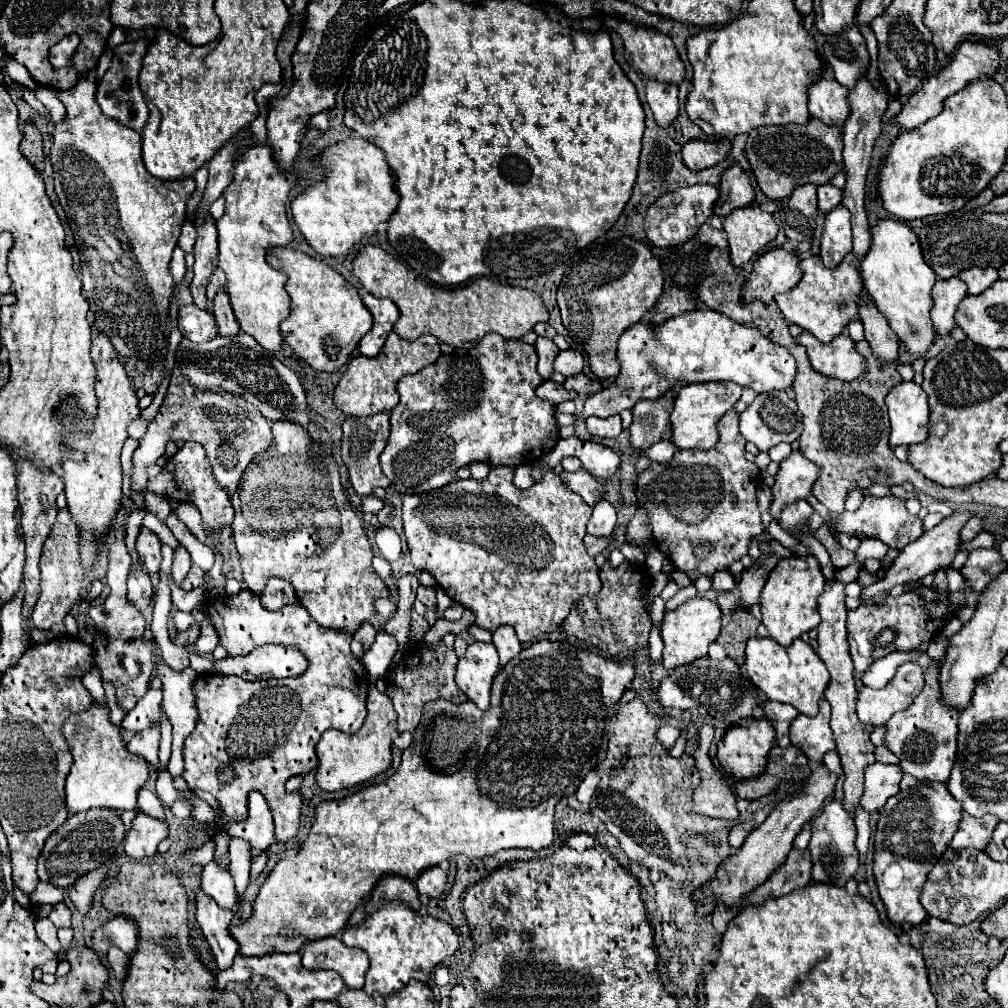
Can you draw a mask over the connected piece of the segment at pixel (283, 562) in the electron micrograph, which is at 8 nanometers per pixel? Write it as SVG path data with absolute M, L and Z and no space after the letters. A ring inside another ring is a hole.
M343 488L333 492L329 504L337 504L337 508L305 508L301 516L289 516L281 532L257 532L257 524L249 520L249 512L235 508L231 530L241 556L243 578L251 592L261 594L269 578L283 578L293 584L299 602L313 620L325 628L355 632L361 622L375 616L375 600L391 598L391 590L373 572L373 550L363 520L349 506Z

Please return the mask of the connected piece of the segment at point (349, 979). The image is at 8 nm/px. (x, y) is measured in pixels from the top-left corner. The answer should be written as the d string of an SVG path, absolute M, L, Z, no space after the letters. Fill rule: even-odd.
M333 936L321 940L307 940L301 956L305 968L335 970L341 974L349 988L363 988L369 958L365 956L365 952L361 952L361 948L349 948Z

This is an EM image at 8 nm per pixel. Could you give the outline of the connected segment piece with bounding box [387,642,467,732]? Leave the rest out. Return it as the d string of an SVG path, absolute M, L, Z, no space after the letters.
M413 642L411 648L403 654L399 664L391 666L391 676L387 680L387 696L393 702L393 708L397 712L397 730L399 732L413 732L421 720L421 710L427 702L445 698L453 704L463 704L467 700L465 694L459 692L457 684L453 682L457 656L451 648L445 648L443 642L437 646L427 648L425 644Z

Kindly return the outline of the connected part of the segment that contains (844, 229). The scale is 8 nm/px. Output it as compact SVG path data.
M837 206L825 218L825 228L821 236L821 260L827 268L835 268L845 254L851 252L851 214L847 208Z

